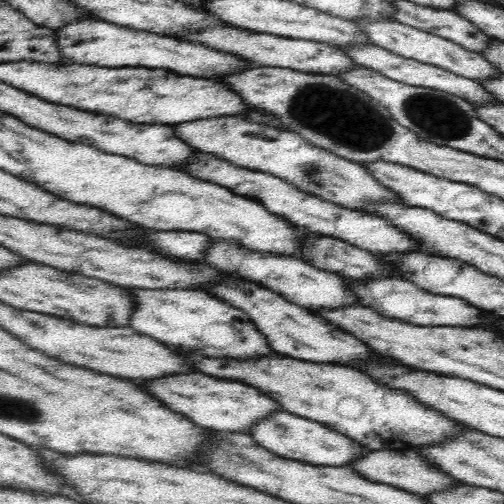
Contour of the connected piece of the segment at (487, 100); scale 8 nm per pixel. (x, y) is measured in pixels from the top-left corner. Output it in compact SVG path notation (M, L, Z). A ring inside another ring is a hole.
M361 45L354 49L342 49L350 59L354 60L359 66L364 68L371 68L374 72L380 72L380 75L387 77L389 80L394 80L398 83L411 85L412 87L430 88L440 92L447 92L469 102L475 108L484 108L484 106L498 106L501 104L500 99L496 95L486 91L480 83L466 78L456 76L450 71L443 68L430 66L429 64L422 64L416 62L414 59L407 59L402 56L397 56L395 53L387 52L386 50L368 45Z

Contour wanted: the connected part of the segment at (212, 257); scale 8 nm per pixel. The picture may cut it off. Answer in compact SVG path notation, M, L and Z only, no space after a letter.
M212 240L210 248L212 250L206 256L208 264L220 268L225 273L236 275L238 278L256 282L264 289L284 297L288 302L300 308L312 310L312 313L360 305L358 297L347 281L342 280L336 273L320 270L302 259L248 252L233 242L223 240Z

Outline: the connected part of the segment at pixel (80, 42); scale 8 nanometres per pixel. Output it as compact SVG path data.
M102 20L94 23L75 23L56 31L56 35L58 47L66 58L72 58L78 64L96 64L102 68L164 68L176 72L178 76L218 80L224 76L241 74L244 70L254 67L246 59L224 50L216 50L189 40L174 40L146 32L136 32Z

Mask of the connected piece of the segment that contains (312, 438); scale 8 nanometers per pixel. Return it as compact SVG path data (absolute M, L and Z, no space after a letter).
M276 414L270 420L260 422L252 436L260 446L270 450L276 456L284 456L286 460L300 460L304 464L316 464L322 468L342 468L342 466L352 466L360 458L368 454L368 450L362 444L356 444L348 436L342 436L340 432L334 432L322 424L316 424L312 420L304 420L292 414Z

